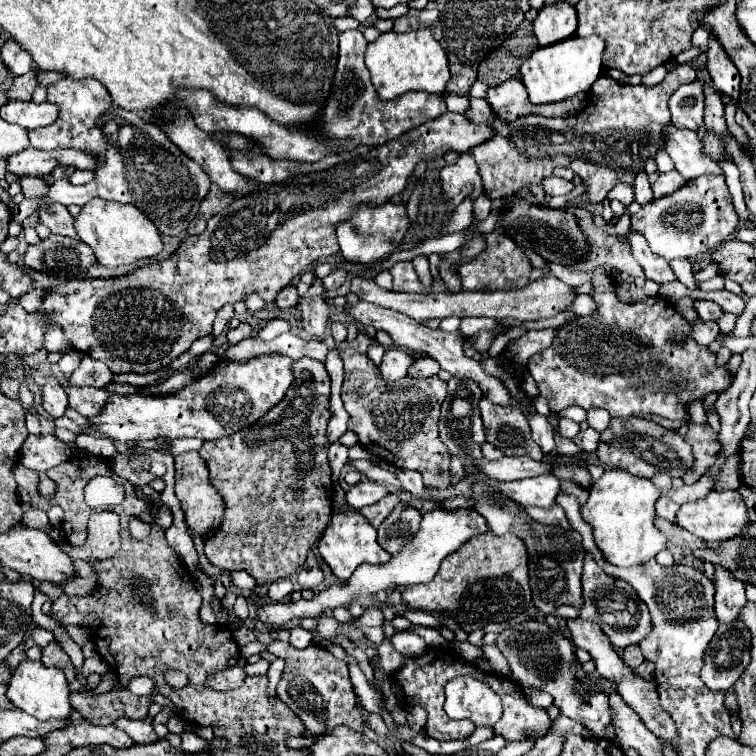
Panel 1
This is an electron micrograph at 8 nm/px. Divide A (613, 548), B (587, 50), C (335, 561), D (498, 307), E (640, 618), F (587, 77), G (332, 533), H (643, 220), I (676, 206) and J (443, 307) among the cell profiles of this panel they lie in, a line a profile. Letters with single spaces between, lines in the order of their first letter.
A
B F
C G
D J
E
H I

